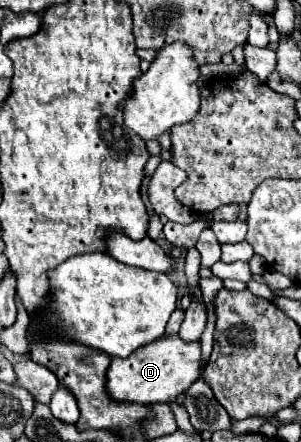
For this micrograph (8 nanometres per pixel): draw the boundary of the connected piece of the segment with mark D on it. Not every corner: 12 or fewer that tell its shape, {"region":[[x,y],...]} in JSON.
{"region":[[160,337],[112,357],[116,401],[176,401],[202,377],[200,341]]}

